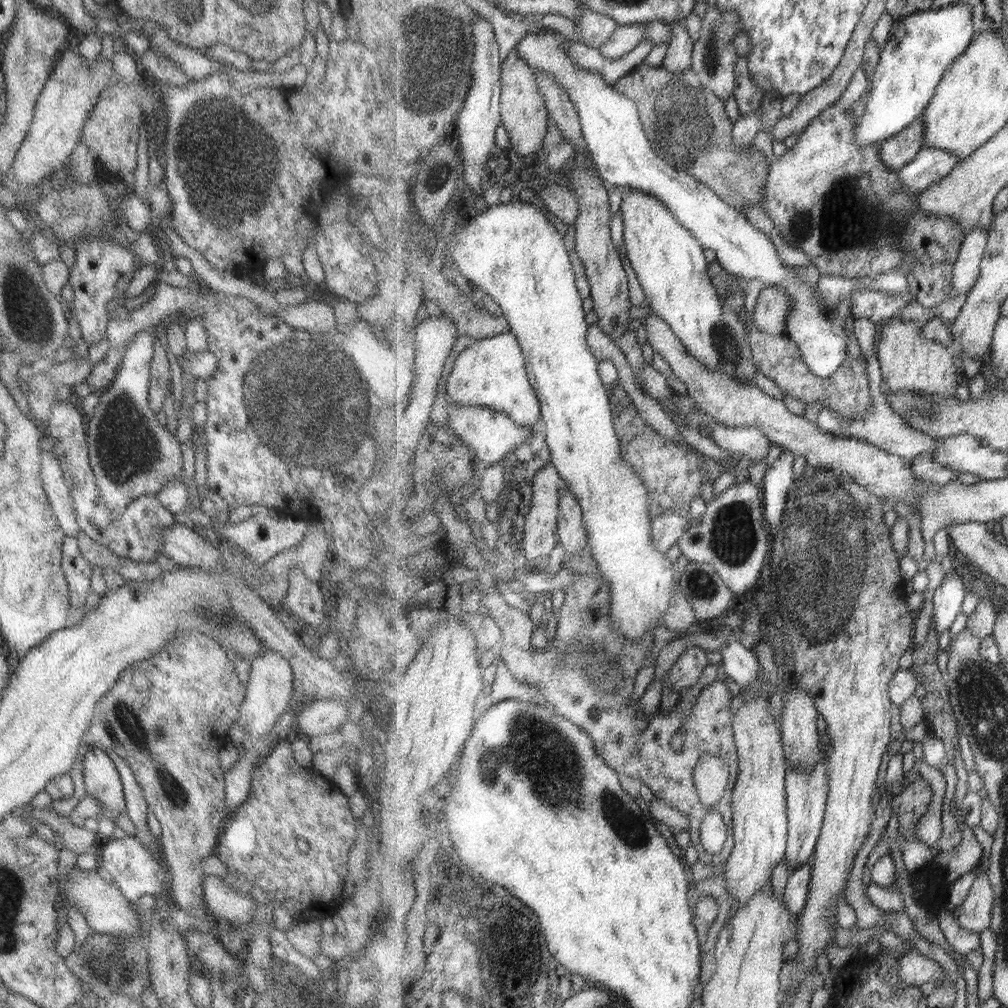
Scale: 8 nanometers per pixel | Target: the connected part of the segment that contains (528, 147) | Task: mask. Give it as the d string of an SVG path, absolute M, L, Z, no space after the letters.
M517 48L513 49L502 63L502 83L503 94L501 99L502 124L508 133L511 148L519 156L529 156L539 152L544 146L545 135L552 127L551 116L544 100L544 95L540 92L534 68L521 58Z

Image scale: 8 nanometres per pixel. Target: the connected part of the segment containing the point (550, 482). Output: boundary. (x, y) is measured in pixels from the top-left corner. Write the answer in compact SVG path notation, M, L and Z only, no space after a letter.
M553 463L547 465L535 475L531 511L524 523L520 524L521 536L525 536L525 538L521 538L521 544L525 544L523 548L525 548L527 558L541 560L543 556L546 558L549 552L555 550L559 540L558 524L562 492L566 492L566 490L570 490L570 486Z

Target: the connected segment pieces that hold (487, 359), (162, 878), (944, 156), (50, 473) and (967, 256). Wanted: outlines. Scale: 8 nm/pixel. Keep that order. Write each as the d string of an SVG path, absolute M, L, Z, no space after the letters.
M510 330L475 341L456 356L452 372L446 380L444 403L457 407L485 406L511 417L525 428L540 427L543 416L541 402L531 384L526 364L524 349Z
M133 835L106 842L105 845L99 846L99 854L98 866L109 874L121 895L131 904L135 904L141 896L167 892L168 877L163 864L155 860Z
M923 147L916 158L899 171L899 180L904 191L921 193L949 177L961 162L962 156L951 151Z
M41 451L38 473L57 525L64 535L74 537L78 527L73 515L72 500L65 486L59 463L50 452Z
M977 227L965 233L958 261L955 263L954 279L949 298L962 292L970 292L979 278L980 264L988 245L986 228Z

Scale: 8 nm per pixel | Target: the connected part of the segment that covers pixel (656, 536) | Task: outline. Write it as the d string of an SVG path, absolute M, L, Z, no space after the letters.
M667 511L666 514L652 518L652 541L661 552L667 552L678 544L681 536L692 525L691 515L687 517Z

